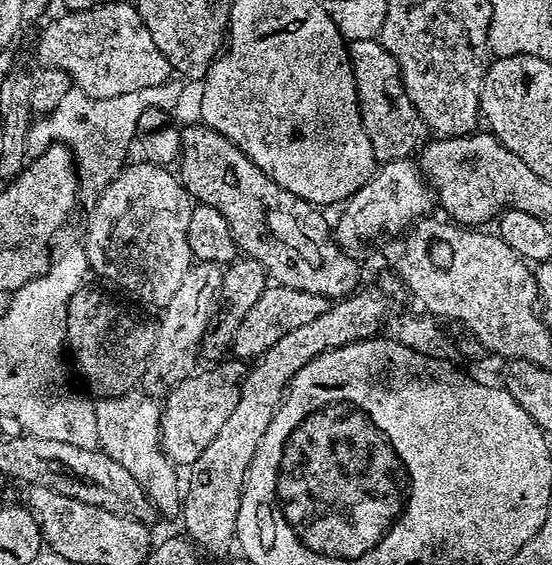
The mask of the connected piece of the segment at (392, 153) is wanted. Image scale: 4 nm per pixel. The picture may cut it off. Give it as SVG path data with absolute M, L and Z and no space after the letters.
M378 38L350 42L348 53L358 93L358 111L364 132L368 132L368 141L372 143L375 163L409 159L427 141L428 127L420 112L416 112L412 100L408 100L396 60Z

